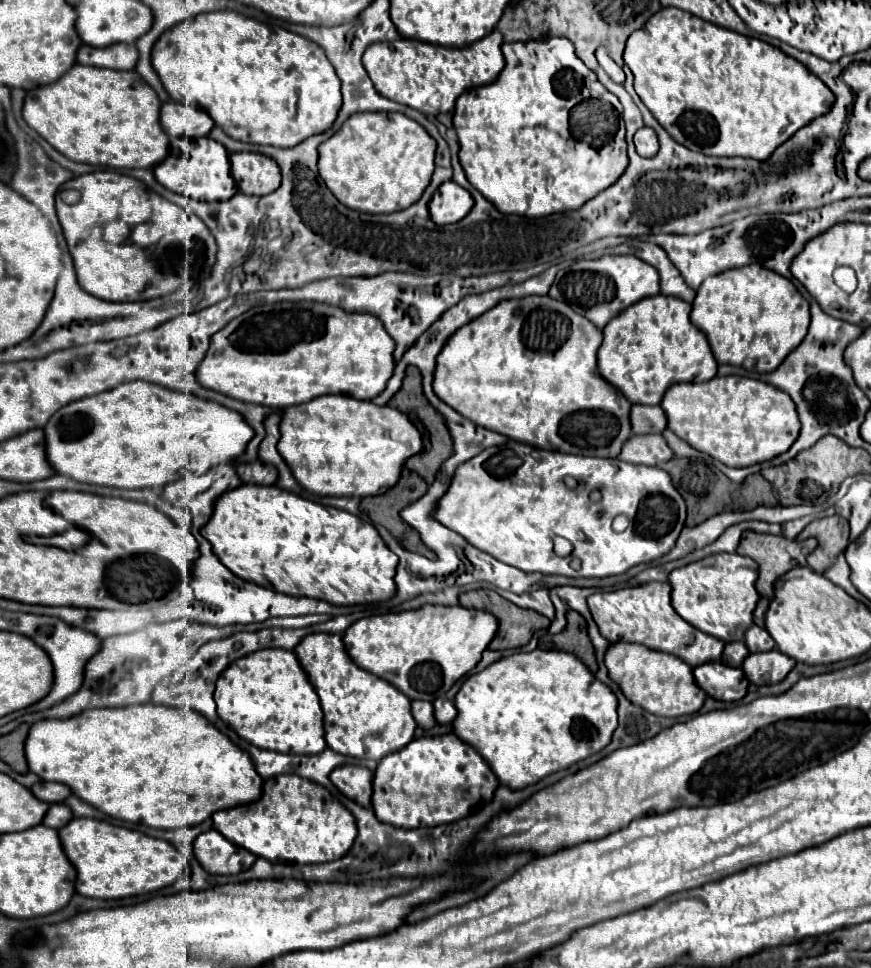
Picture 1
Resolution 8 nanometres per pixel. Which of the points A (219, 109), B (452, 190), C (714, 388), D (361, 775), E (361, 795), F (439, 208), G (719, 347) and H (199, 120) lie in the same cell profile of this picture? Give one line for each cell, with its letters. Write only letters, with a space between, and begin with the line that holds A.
A
B F
C
D E
G
H

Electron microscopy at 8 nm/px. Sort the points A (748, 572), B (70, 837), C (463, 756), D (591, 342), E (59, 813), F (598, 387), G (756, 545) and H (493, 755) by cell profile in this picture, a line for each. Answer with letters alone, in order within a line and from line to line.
A
B
C
D F
E
G
H

